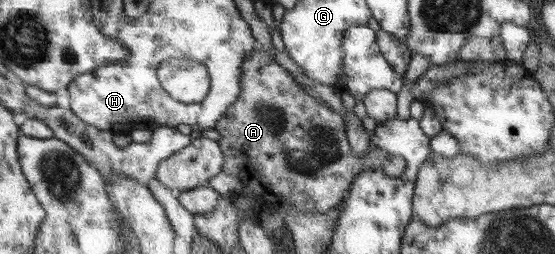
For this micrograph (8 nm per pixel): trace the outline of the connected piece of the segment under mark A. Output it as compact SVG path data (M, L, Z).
M265 51L251 53L243 62L243 90L239 98L227 108L215 130L220 134L220 143L225 162L222 172L238 178L249 187L258 200L275 208L280 213L290 208L309 214L328 213L335 209L348 196L348 190L357 176L365 169L379 168L391 178L399 178L405 172L406 160L402 156L393 156L387 150L371 147L364 156L356 154L345 138L345 126L337 111L327 107L311 97L277 61Z

